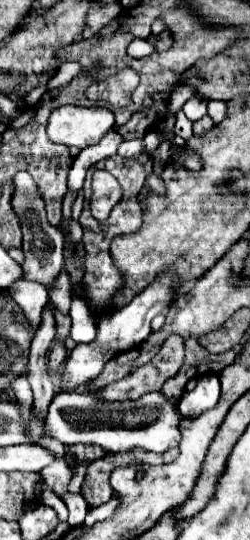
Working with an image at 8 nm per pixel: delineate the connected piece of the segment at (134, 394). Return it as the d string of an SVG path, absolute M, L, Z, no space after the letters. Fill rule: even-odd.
M172 334L170 338L166 338L166 342L160 346L158 354L150 362L134 368L121 380L104 388L92 390L90 394L104 402L137 400L146 392L162 390L166 380L174 378L182 366L184 366L184 340Z

